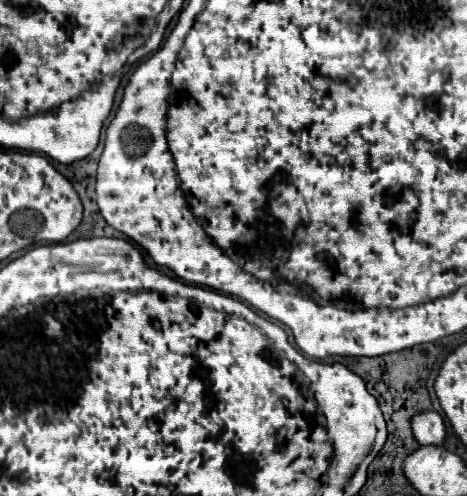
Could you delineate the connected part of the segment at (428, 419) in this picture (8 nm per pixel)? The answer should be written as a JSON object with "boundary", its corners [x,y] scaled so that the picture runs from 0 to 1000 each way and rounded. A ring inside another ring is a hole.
{"boundary":[[[912,829],[899,833],[882,845],[882,869],[895,885],[899,897],[951,897],[955,889],[955,857],[946,849],[946,841],[929,829]]]}

